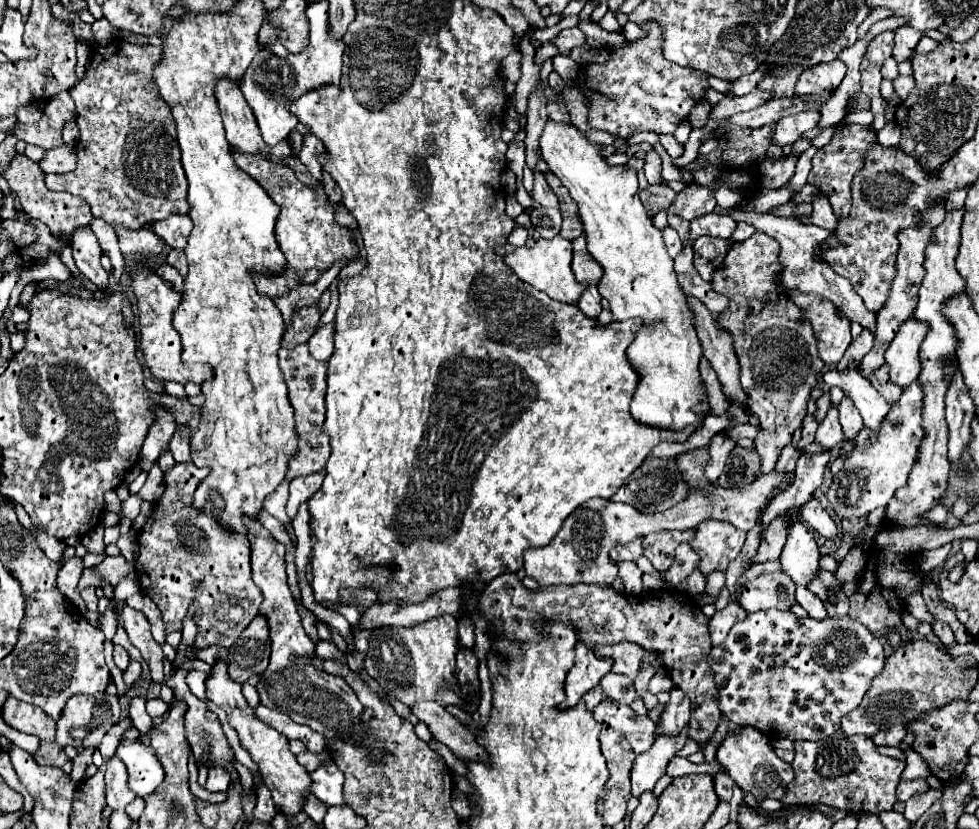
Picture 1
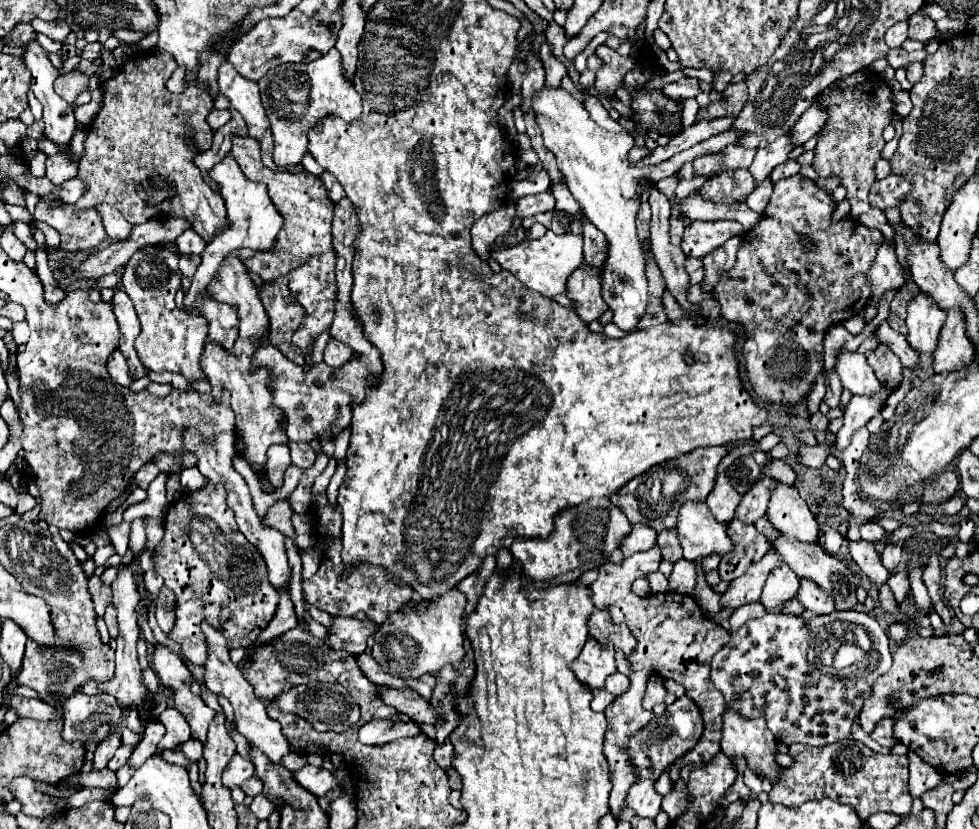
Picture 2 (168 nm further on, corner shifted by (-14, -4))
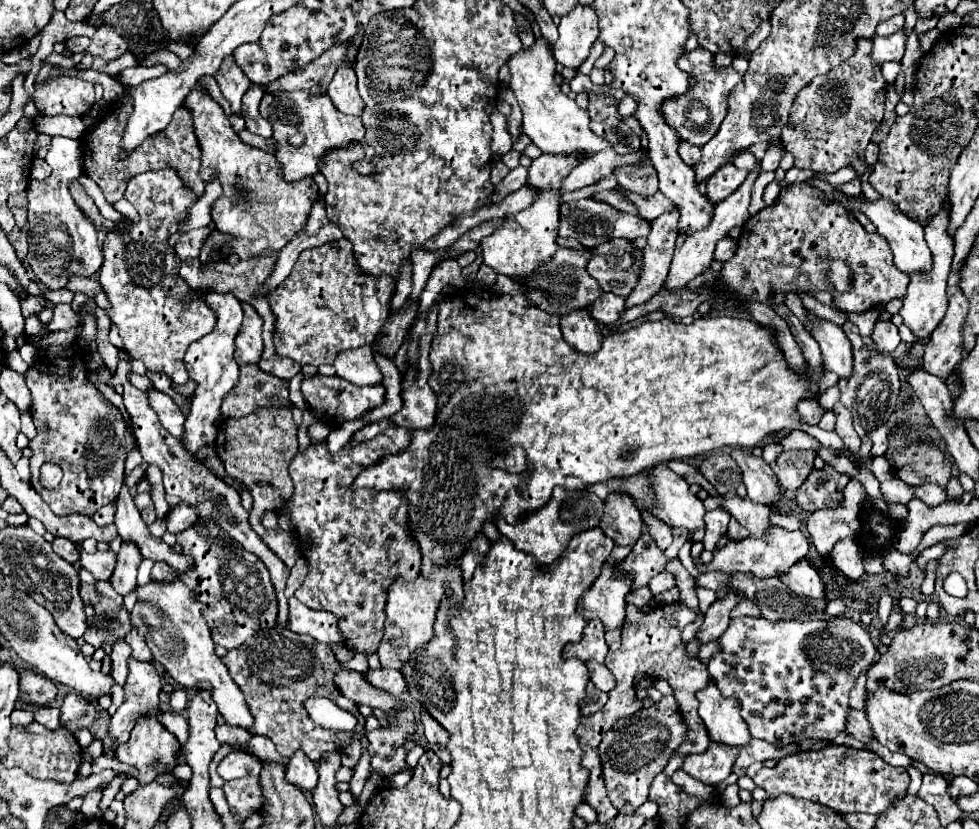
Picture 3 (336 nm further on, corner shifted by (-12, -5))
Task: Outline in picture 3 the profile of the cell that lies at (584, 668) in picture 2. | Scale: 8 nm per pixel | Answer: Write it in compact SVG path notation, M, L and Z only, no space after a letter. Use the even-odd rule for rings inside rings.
M590 620L584 628L582 640L578 644L570 644L570 648L566 648L564 652L564 658L578 658L582 662L596 660L598 664L604 664L604 658L608 654L604 632L606 630L600 620Z

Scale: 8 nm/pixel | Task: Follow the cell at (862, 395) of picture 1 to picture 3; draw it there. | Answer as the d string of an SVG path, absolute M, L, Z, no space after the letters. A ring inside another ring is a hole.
M810 312L810 320L814 322L812 336L820 344L824 368L828 372L838 374L838 378L846 378L854 374L854 356L852 344L846 338L844 330L828 320L818 320L816 314Z

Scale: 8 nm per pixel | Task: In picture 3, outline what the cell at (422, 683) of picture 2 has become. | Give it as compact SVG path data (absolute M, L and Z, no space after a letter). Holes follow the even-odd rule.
M370 670L366 674L366 680L370 684L374 684L376 688L382 688L394 696L408 692L408 684L406 684L404 674L400 670Z

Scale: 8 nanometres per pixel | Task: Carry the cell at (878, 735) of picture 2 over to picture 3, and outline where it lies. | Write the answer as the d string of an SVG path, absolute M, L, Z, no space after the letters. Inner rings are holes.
M850 710L850 720L846 722L846 732L850 732L856 740L862 740L862 742L872 742L874 740L874 734L872 734L872 728L870 728L870 722L868 722L868 716L864 710Z

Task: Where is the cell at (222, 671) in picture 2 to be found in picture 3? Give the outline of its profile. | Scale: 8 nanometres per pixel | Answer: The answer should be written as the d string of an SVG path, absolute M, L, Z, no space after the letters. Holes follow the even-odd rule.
M182 582L172 584L146 584L138 586L138 602L134 604L130 618L136 624L138 632L146 638L148 648L152 650L152 658L164 666L164 670L186 688L210 688L214 702L220 708L226 724L248 730L254 724L254 716L244 700L240 686L230 678L226 664L214 652L214 640L210 634L210 626L202 616L202 604L194 600L190 588Z

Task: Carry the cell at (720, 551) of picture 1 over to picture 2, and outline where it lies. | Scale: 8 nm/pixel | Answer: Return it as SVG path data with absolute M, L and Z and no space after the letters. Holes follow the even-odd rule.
M688 501L680 507L676 531L684 549L684 559L698 559L712 553L726 555L734 549L726 525L718 523L702 501Z

